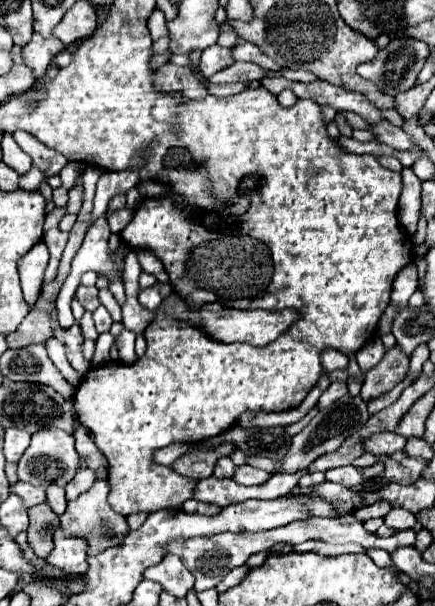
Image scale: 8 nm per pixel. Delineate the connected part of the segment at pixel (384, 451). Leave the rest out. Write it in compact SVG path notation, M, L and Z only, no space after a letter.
M376 433L374 437L368 437L362 447L364 453L372 455L392 455L396 451L402 451L406 445L406 439L396 433Z

